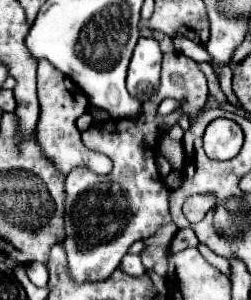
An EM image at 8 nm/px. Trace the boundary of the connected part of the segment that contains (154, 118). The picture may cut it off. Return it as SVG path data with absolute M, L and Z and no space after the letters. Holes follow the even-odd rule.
M180 52L162 56L162 84L152 100L142 104L142 112L136 118L110 118L100 126L92 126L82 132L82 142L94 152L106 154L114 160L110 174L94 174L86 166L78 166L66 178L66 240L64 250L68 254L70 276L76 282L106 280L118 266L128 248L142 238L152 236L158 226L171 222L169 212L170 190L164 186L156 166L158 140L162 132L168 132L178 124L180 116L198 116L208 98L208 86L204 72L196 62ZM180 72L184 86L174 86L170 74ZM164 98L182 102L182 106L166 116L158 116L158 106ZM190 98L190 102L186 102ZM140 130L140 132L132 132ZM160 134L160 136L158 136Z

